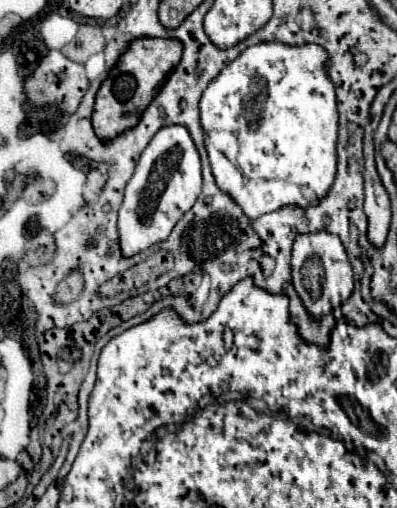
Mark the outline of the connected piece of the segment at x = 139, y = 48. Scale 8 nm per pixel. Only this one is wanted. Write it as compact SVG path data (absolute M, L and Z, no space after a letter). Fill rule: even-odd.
M138 37L134 39L128 49L120 55L118 63L112 67L110 75L102 81L96 93L96 105L92 115L94 131L100 139L112 139L122 131L134 127L160 91L164 81L168 79L172 65L176 67L182 55L182 43L178 39L158 39L158 37Z

